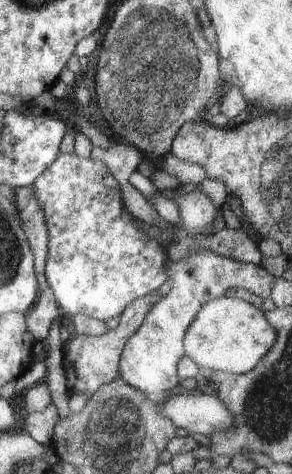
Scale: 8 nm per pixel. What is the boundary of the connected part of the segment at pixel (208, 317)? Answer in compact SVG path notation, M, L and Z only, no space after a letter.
M217 298L207 302L191 320L183 336L183 350L199 368L223 374L249 372L275 344L275 328L267 322L263 310L237 298Z

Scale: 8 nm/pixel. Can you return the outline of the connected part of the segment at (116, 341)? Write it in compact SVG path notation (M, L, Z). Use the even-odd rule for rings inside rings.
M145 294L143 298L133 300L131 304L127 304L127 308L119 314L119 324L115 326L115 330L105 332L103 336L75 336L71 340L67 340L65 346L65 356L63 356L63 366L65 366L65 386L69 392L69 398L73 394L81 394L87 392L89 396L103 384L109 384L113 380L119 378L119 360L121 360L121 352L125 342L129 342L129 336L133 336L137 332L137 328L143 324L147 312L161 300L161 294Z

